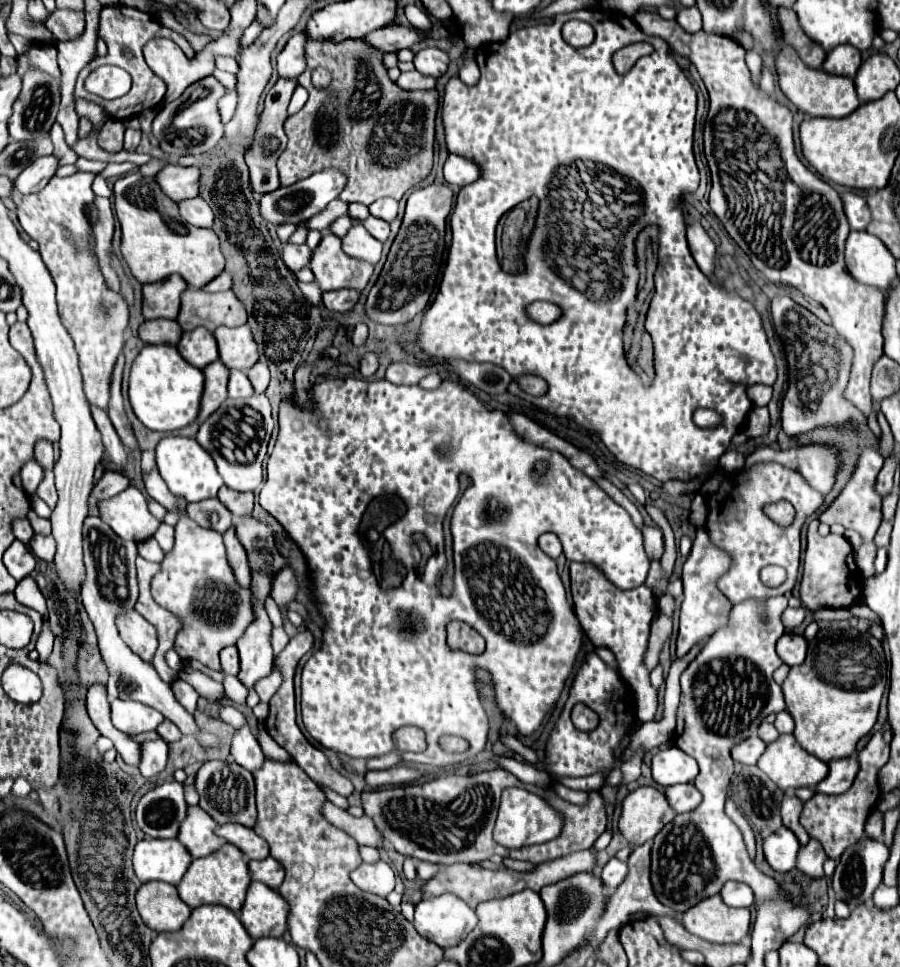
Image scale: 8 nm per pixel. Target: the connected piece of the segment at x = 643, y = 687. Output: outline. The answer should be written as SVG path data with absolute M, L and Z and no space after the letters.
M571 564L571 592L575 602L575 614L587 638L597 646L607 646L619 664L621 676L637 694L639 720L649 722L657 710L657 688L651 686L649 670L643 664L645 650L649 646L649 624L657 612L655 598L649 588L639 586L633 590L619 590L597 568L589 564Z

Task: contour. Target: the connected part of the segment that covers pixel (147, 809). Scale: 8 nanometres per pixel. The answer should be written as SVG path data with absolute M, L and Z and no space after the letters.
M175 780L155 786L137 804L137 824L151 838L175 838L185 814L183 784Z

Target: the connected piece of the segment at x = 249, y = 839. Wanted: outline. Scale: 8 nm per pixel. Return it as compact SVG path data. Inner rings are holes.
M223 824L215 830L217 836L225 838L229 844L235 844L249 860L263 860L269 856L267 842L255 834L253 828L245 828L241 824Z

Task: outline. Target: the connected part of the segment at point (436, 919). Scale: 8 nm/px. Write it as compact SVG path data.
M453 894L425 898L415 906L415 930L443 950L457 946L477 926L477 914Z

